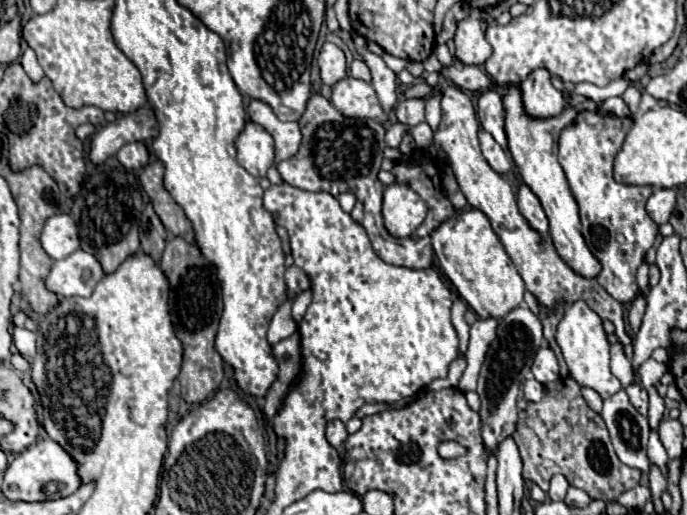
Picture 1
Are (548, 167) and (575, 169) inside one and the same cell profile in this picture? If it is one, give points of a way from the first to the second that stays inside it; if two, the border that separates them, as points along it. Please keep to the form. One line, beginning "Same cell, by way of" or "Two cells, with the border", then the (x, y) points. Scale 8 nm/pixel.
Two cells, with the border (563, 129), (559, 138), (557, 138), (557, 156), (579, 209)

